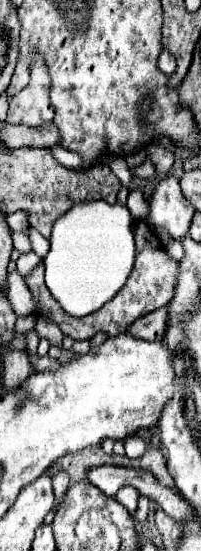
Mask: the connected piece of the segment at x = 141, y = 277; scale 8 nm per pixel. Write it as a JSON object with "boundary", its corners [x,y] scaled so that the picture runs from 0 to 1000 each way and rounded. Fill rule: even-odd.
{"boundary":[[[687,399],[677,403],[677,475],[667,475],[667,490],[657,490],[647,505],[627,508],[627,519],[607,519],[607,526],[577,534],[577,541],[557,541],[547,548],[527,548],[527,555],[507,555],[507,563],[478,563],[468,570],[438,570],[418,577],[338,574],[299,559],[299,552],[259,541],[249,526],[219,515],[219,479],[209,475],[149,497],[119,501],[119,512],[149,523],[149,534],[169,541],[169,574],[179,577],[259,581],[269,588],[299,592],[299,599],[328,610],[348,610],[368,617],[438,617],[478,603],[507,603],[507,599],[537,603],[547,610],[627,603],[637,588],[657,588],[697,574],[826,555],[846,548],[856,534],[866,534],[876,497],[886,497],[886,475],[866,475],[866,472],[846,472],[826,465],[796,432],[706,399]]]}

